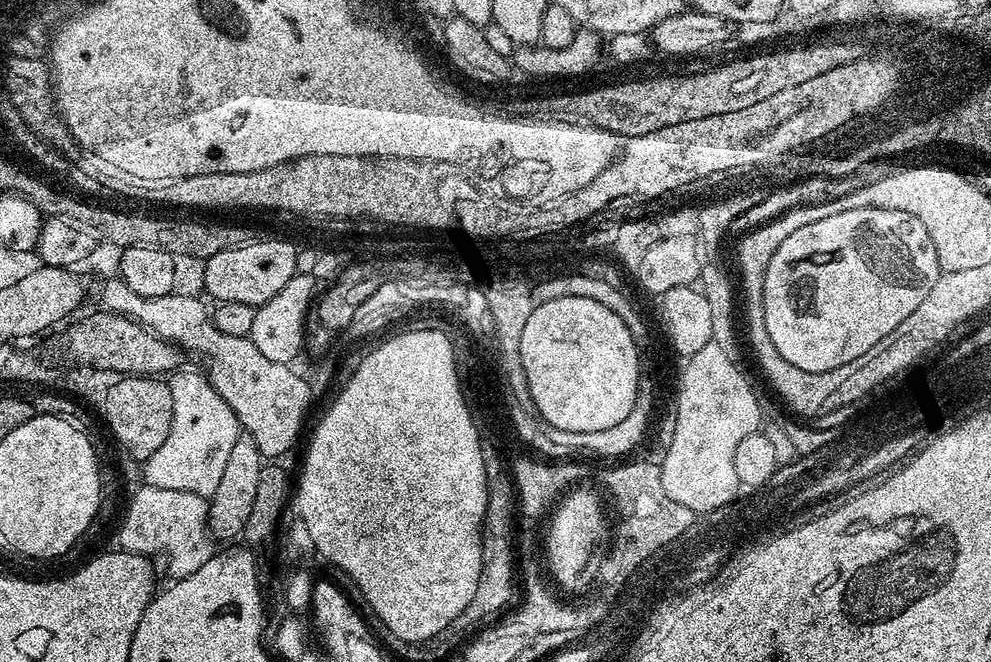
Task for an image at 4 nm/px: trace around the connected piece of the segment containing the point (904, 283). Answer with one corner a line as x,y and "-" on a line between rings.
859,208
858,210
842,210
838,214
830,214
830,218
818,218
818,222
810,222
810,226
802,226
802,230
794,230
782,246
770,258
770,266
764,275
764,295
762,297
762,311
766,322
766,332
770,334
770,342
786,358
786,362
794,362
798,370
811,372
829,372
838,366
846,366
846,362
854,362
854,358
862,358
866,350
878,346
882,338
886,338
896,326
901,326
910,314
930,294
930,286
938,282
942,269
938,262
938,254
934,250
934,242
930,242
930,234
926,234
926,226
914,214
906,214
902,210
882,210
881,208

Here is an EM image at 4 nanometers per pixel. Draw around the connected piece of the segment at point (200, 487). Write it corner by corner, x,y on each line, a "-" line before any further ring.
184,371
172,372
168,380
170,394
174,398
174,418
170,422
166,442
162,442
162,446
158,446
143,465
144,484
158,486
162,490
186,490
211,498
214,490
218,490
226,457
242,434
242,427
234,410
203,371

